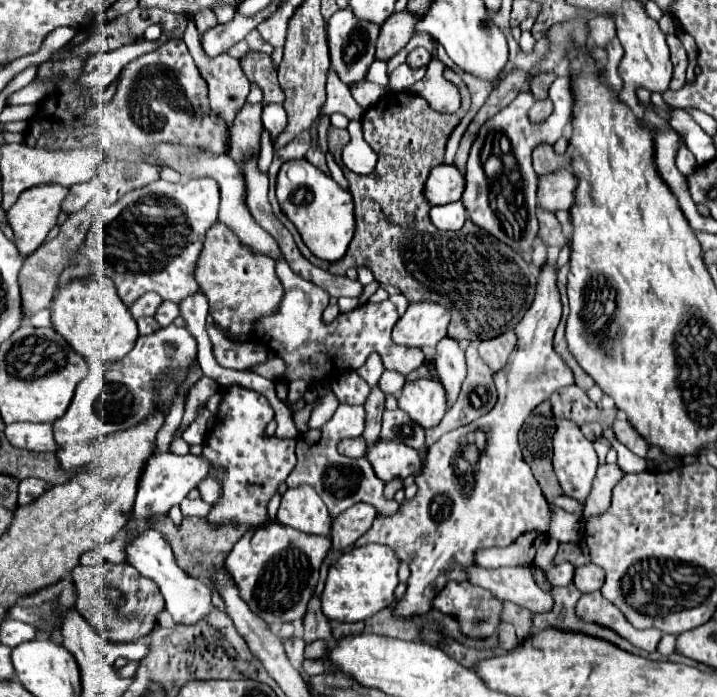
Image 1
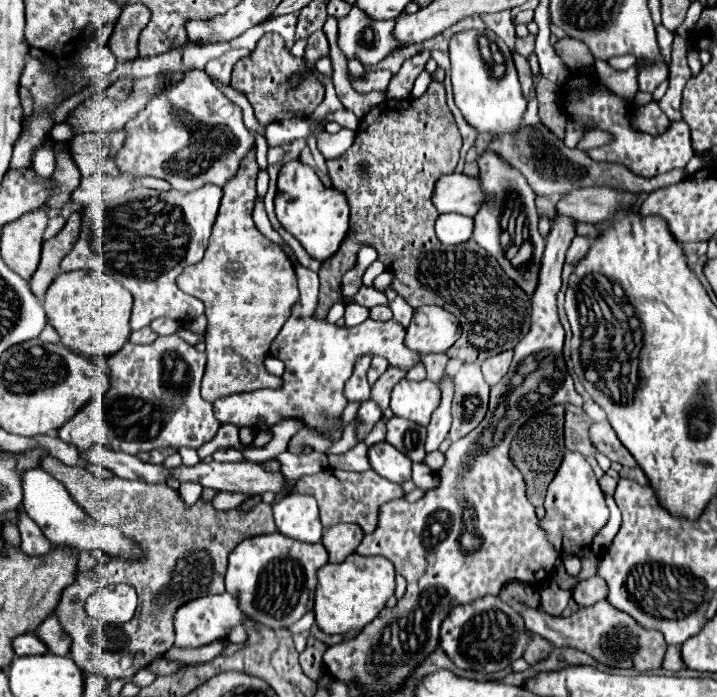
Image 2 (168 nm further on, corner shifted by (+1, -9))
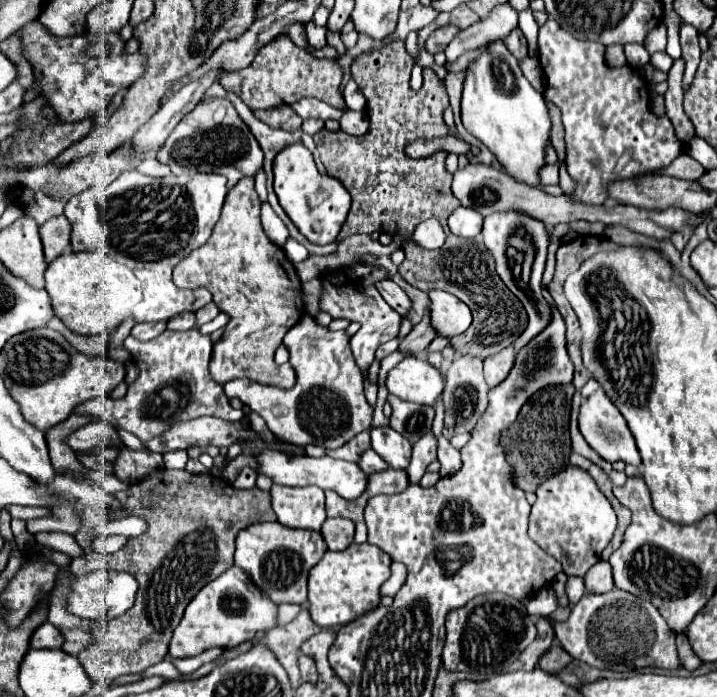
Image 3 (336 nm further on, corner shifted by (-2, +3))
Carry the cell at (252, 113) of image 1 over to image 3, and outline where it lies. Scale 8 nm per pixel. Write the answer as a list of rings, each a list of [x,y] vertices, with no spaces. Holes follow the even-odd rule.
[[[250,176],[242,178],[236,188],[228,190],[220,220],[216,222],[216,228],[210,236],[210,240],[196,248],[188,258],[184,258],[176,268],[172,276],[174,284],[180,288],[206,288],[214,296],[214,304],[220,312],[228,314],[230,320],[224,326],[224,334],[220,340],[214,342],[212,360],[210,360],[210,374],[218,384],[226,384],[234,378],[250,378],[258,384],[268,386],[280,386],[280,388],[292,388],[296,382],[294,368],[292,366],[278,366],[274,362],[274,352],[282,344],[284,332],[304,314],[302,306],[301,281],[292,266],[292,262],[286,258],[284,250],[276,246],[264,232],[260,224],[260,198],[254,190],[254,180]]]

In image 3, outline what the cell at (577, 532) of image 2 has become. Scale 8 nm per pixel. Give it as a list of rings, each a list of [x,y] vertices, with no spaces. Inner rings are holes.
[[[566,466],[560,474],[542,482],[536,490],[536,496],[538,496],[538,500],[532,506],[528,536],[540,548],[544,548],[548,554],[554,556],[564,566],[566,574],[584,576],[588,572],[588,568],[600,560],[600,552],[612,540],[612,534],[616,530],[616,512],[614,512],[610,500],[600,492],[596,480],[588,474],[588,470],[584,470],[580,466]]]

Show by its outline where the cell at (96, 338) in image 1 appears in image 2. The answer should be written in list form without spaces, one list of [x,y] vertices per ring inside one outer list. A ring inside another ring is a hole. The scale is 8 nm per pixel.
[[[61,272],[47,288],[43,308],[49,324],[61,336],[61,342],[73,352],[85,358],[111,356],[129,340],[129,316],[133,308],[133,296],[123,284],[103,272]]]

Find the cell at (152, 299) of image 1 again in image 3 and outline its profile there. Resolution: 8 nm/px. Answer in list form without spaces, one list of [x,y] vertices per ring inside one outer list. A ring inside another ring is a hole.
[[[180,314],[180,316],[174,316],[168,320],[168,328],[170,330],[188,330],[194,326],[194,314]]]

